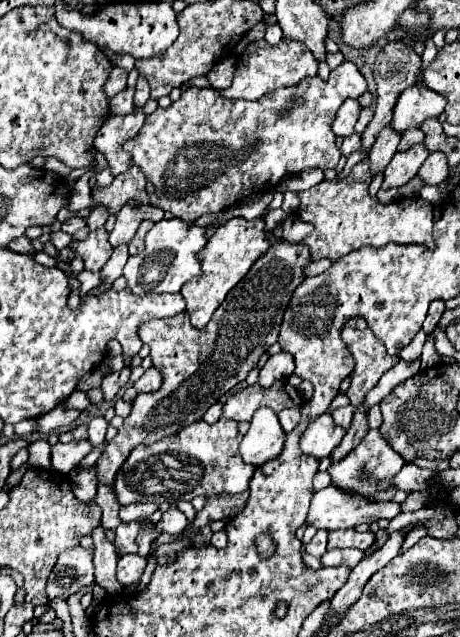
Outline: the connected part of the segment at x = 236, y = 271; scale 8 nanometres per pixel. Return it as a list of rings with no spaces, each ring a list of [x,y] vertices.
[[[232,218],[230,222],[216,228],[206,248],[200,252],[202,274],[198,278],[188,280],[180,290],[180,294],[186,300],[186,312],[190,314],[190,324],[194,324],[194,328],[200,330],[210,322],[212,314],[224,302],[226,294],[246,276],[250,266],[266,252],[266,248],[270,248],[270,244],[264,232],[262,218],[254,218],[254,220]]]

